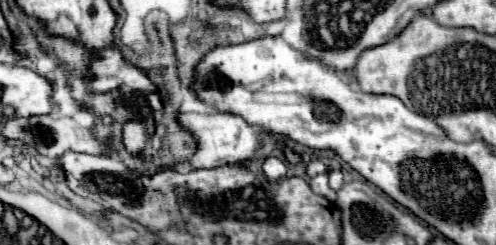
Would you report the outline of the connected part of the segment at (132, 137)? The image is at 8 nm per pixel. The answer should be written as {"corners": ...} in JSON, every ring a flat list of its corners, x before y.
{"corners":[[126,123,124,125,124,145,130,153,138,153,150,143,144,123]]}

